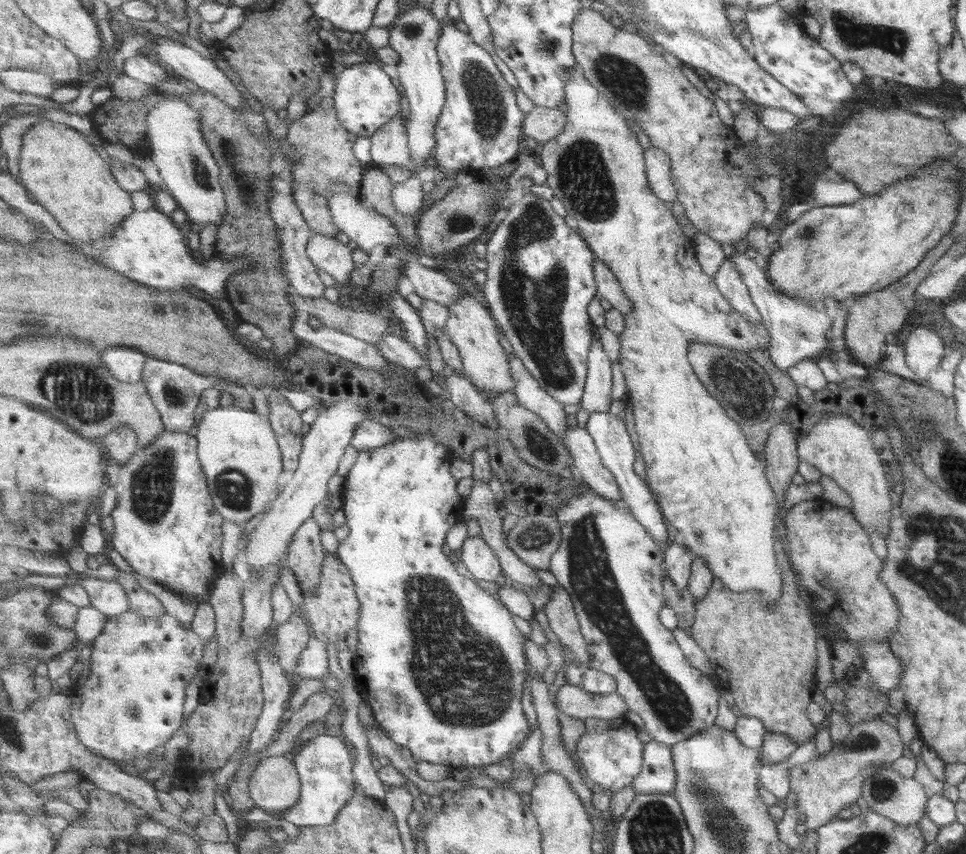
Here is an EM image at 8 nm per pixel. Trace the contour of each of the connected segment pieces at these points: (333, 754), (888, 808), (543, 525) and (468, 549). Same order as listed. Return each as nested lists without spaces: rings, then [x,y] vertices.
[[[318,734],[317,737],[307,741],[294,759],[303,782],[301,801],[291,809],[283,811],[283,816],[276,818],[288,819],[300,828],[326,827],[334,824],[340,811],[356,796],[357,778],[354,772],[356,759],[353,752],[354,749],[343,736]]]
[[[886,766],[871,774],[864,780],[861,788],[861,796],[874,812],[889,818],[902,826],[919,824],[920,819],[925,815],[927,800],[922,785],[913,778],[903,777],[892,767]]]
[[[530,515],[520,519],[509,532],[509,546],[530,567],[551,571],[554,554],[562,546],[563,526],[560,519],[548,515]]]
[[[469,535],[463,544],[463,563],[477,579],[491,581],[502,576],[503,564],[494,548],[480,536]]]

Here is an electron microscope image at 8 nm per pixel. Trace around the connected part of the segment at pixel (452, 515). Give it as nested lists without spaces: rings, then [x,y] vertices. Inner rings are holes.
[[[416,432],[416,437],[410,437],[407,439],[403,439],[398,437],[395,441],[388,443],[386,446],[381,446],[380,448],[375,448],[368,451],[361,451],[358,462],[356,466],[352,468],[348,478],[345,482],[345,490],[342,492],[344,506],[342,508],[345,509],[345,514],[347,516],[347,524],[350,525],[351,533],[350,536],[341,543],[339,547],[339,556],[340,559],[344,560],[344,563],[348,564],[348,567],[352,570],[352,575],[356,580],[356,585],[359,588],[360,600],[364,603],[363,617],[360,620],[359,626],[359,644],[357,654],[358,657],[355,660],[357,666],[357,689],[359,693],[363,697],[363,701],[366,701],[373,709],[379,722],[379,726],[387,731],[387,733],[396,741],[398,744],[402,744],[402,746],[408,747],[412,752],[418,762],[433,762],[434,764],[448,765],[453,768],[466,768],[470,766],[488,766],[491,764],[496,764],[502,762],[502,760],[506,760],[513,754],[513,752],[517,752],[518,748],[521,748],[522,744],[528,740],[530,733],[533,731],[533,726],[530,726],[530,722],[528,722],[528,716],[526,716],[526,712],[524,712],[525,706],[523,705],[523,699],[525,693],[527,692],[527,673],[529,672],[529,664],[528,664],[528,656],[527,656],[527,647],[525,644],[527,643],[527,638],[522,633],[522,630],[516,626],[516,622],[514,622],[514,616],[512,616],[512,612],[506,607],[504,601],[498,598],[494,598],[490,592],[486,592],[476,580],[472,580],[472,578],[467,578],[466,576],[462,576],[458,570],[456,570],[456,566],[454,566],[454,560],[450,560],[452,556],[448,556],[446,552],[444,552],[444,546],[446,546],[446,540],[448,540],[448,534],[450,534],[450,530],[458,524],[461,520],[460,516],[465,514],[466,510],[466,499],[463,494],[460,494],[459,491],[459,481],[456,480],[454,474],[450,472],[450,468],[452,468],[452,461],[454,454],[453,452],[442,442],[439,441],[433,434],[424,433],[424,432]]]

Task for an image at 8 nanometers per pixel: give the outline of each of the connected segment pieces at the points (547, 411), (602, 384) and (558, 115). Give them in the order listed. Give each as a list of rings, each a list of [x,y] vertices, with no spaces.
[[[509,354],[513,377],[516,381],[514,392],[518,395],[521,405],[537,412],[550,425],[550,428],[564,438],[565,432],[570,426],[568,414],[557,398],[554,398],[541,384],[539,379],[531,373],[525,362],[518,357],[518,354]]]
[[[601,329],[593,332],[594,346],[592,354],[588,356],[588,382],[586,382],[586,394],[582,398],[581,405],[590,413],[608,412],[615,400],[613,390],[615,387],[615,372],[613,360],[604,350]]]
[[[537,107],[527,115],[524,124],[525,135],[535,139],[540,144],[546,145],[566,130],[570,119],[568,114],[558,109]]]

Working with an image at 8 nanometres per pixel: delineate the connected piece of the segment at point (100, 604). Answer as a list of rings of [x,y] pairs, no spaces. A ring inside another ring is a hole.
[[[87,571],[74,572],[78,583],[82,584],[90,594],[95,608],[104,612],[110,619],[131,611],[131,602],[124,585],[120,585],[118,580],[108,582],[108,580],[90,577],[87,573]]]

